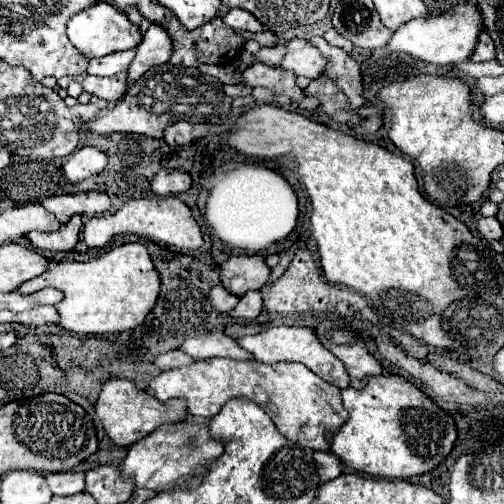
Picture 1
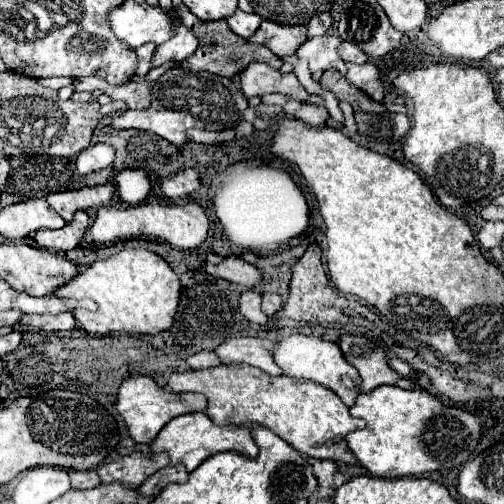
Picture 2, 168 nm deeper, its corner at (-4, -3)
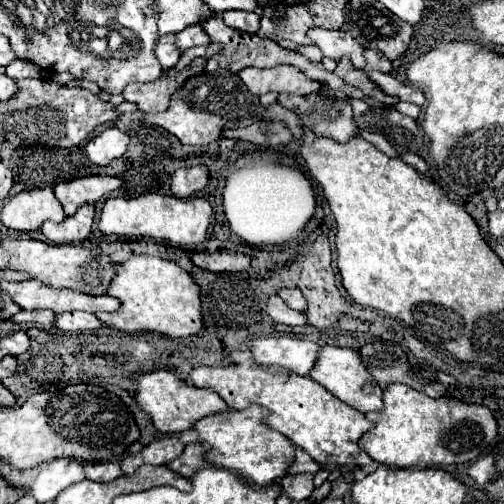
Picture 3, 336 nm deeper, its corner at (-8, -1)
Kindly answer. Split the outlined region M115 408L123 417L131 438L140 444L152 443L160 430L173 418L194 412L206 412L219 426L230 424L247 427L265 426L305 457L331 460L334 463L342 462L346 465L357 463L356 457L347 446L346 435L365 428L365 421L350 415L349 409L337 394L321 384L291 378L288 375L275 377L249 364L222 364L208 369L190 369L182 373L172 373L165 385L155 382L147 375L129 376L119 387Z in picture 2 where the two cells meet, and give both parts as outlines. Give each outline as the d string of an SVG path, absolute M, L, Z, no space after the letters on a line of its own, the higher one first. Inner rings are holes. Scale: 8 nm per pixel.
M222 364L208 369L172 373L165 384L177 393L199 393L207 399L206 414L219 426L265 426L305 457L356 464L346 443L349 432L365 428L365 421L350 415L337 394L309 380L272 376L249 364Z
M147 375L129 376L122 382L117 392L115 408L123 417L131 438L136 443L148 444L156 439L158 433L168 422L180 415L205 412L208 401L199 393L177 393L167 389Z

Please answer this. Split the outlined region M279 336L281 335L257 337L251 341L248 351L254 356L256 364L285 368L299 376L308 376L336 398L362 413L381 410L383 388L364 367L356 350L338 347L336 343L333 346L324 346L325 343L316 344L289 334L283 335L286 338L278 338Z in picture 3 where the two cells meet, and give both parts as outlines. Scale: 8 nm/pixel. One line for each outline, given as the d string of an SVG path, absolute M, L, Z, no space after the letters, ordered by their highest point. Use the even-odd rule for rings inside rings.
M289 334L283 335L286 338L279 336L257 337L251 341L248 351L254 356L254 362L307 376L314 367L320 344Z
M336 343L333 346L319 345L318 355L312 370L307 374L308 378L324 386L328 392L331 392L342 402L353 406L362 413L381 410L383 388L378 385L372 374L364 367L362 360L356 350L351 348L338 347Z

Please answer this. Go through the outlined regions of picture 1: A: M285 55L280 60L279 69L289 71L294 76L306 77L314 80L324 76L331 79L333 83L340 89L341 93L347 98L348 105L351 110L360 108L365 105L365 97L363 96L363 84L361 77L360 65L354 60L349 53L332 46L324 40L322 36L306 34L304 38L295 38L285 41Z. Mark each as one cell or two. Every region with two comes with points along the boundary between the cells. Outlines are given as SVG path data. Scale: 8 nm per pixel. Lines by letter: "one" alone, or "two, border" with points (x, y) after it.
A: two, border (304, 39), (312, 44), (325, 59), (321, 75)

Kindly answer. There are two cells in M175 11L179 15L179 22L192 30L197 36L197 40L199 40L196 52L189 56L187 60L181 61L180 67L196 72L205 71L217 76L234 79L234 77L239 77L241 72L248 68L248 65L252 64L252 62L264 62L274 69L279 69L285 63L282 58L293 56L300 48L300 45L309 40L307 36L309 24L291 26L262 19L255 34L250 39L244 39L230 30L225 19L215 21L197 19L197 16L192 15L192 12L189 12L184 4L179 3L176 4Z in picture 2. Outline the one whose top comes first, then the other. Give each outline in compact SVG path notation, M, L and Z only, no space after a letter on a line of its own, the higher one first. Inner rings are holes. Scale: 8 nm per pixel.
M179 3L176 4L175 11L179 15L179 22L192 30L197 36L197 40L199 40L198 49L187 60L181 61L181 68L196 72L210 72L217 76L234 79L234 77L239 77L241 72L248 68L248 65L252 64L252 62L264 62L274 69L281 68L285 63L282 57L278 57L270 48L254 44L249 39L237 36L236 33L230 30L225 19L215 21L197 19L197 16L192 15L192 12L189 12L189 9L184 4Z
M262 19L260 27L249 41L270 48L278 57L293 56L308 39L309 24L285 25Z

